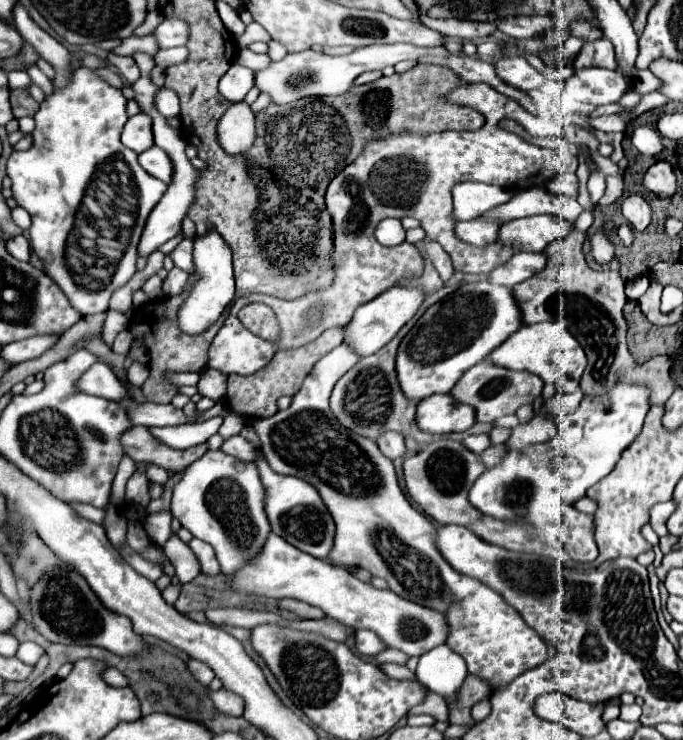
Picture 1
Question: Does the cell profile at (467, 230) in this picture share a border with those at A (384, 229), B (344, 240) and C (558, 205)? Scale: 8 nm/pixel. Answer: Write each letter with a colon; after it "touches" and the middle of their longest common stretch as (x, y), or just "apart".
A: apart
B: touches (468, 242)
C: touches (491, 220)

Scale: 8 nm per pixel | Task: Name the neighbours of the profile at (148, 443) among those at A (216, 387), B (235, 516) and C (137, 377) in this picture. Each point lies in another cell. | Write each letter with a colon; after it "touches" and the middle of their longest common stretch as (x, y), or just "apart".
A: apart
B: touches (193, 461)
C: apart

